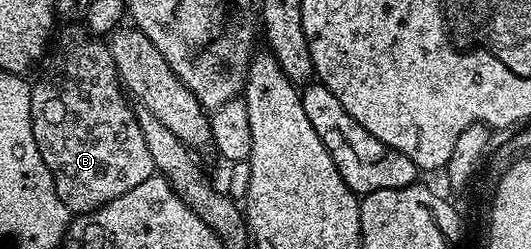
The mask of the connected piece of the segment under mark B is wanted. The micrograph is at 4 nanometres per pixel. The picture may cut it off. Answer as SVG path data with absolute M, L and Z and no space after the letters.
M83 36L72 37L69 39L68 45L60 45L57 47L56 54L53 55L52 62L48 65L48 70L37 81L34 81L32 85L32 98L30 99L34 143L38 143L38 151L46 163L50 175L54 179L54 187L58 191L58 199L62 199L62 203L68 208L69 214L72 215L89 213L106 203L110 203L110 199L118 199L118 195L126 195L126 191L134 191L134 187L138 187L138 183L146 183L146 179L154 176L154 170L156 168L154 159L150 159L150 151L146 147L146 139L142 139L142 127L138 127L133 106L131 104L128 106L129 98L126 96L125 90L120 84L119 77L116 76L114 59L110 55L107 44L95 36Z

